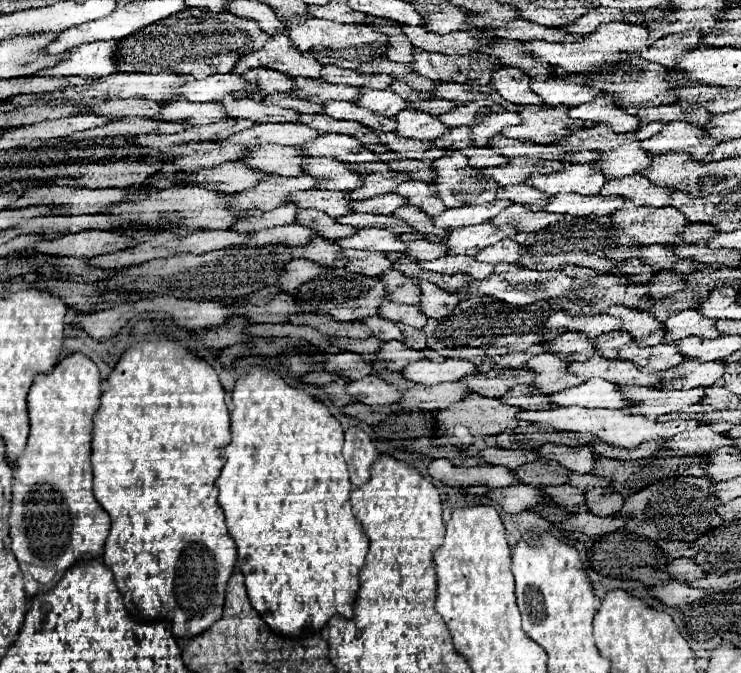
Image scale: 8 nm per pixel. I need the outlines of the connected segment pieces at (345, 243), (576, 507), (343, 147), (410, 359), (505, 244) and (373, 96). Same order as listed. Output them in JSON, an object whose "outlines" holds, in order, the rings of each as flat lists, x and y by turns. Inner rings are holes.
{"outlines":[[[378,227,360,229,352,237,338,239,338,245,342,245,342,249,368,249,368,251,384,251,384,253,406,251,406,243,400,239,400,235]],[[568,483,556,485,556,487,544,487,544,495,550,497,550,499,554,499,554,503,566,507,570,513,588,511,586,495,578,487,572,487]],[[322,135,322,139,312,141,312,143,302,143,304,151,308,155,320,157,334,157,338,161,348,161,348,163,370,163,370,161,380,161,378,153,370,151,366,145,362,145,356,137,350,135]],[[386,341,384,347,380,349,378,357,380,357,382,361,394,361,394,363,398,363,400,367,406,367,408,363,414,363,414,361,422,359,422,357,420,357,420,351,406,347,404,341]],[[500,241,500,243,494,243,492,247,486,247,484,251,480,251,476,255,476,259,482,259,484,263,500,263,500,261,506,261,506,263,516,263,520,259,520,255,524,253,524,245,516,243,516,241]],[[364,89,364,97,360,97,356,103,360,103,362,107,368,107,370,111,376,111,380,115,388,115,394,117,398,115,402,109,410,107,412,103,402,99,398,93,390,91,390,89]]]}

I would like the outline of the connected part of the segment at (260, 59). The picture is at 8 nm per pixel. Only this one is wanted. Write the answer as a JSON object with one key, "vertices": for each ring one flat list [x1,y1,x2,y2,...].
{"vertices":[[274,35,260,51,244,55,236,65,236,73,244,73,252,67,272,67,292,77,316,77,324,69,312,51,298,51,298,47,292,47,292,41,284,35]]}

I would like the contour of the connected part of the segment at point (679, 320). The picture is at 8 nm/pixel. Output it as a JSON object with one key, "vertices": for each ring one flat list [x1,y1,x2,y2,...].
{"vertices":[[684,309,678,315,672,315,670,319,664,321,666,325,666,343,670,341,678,341,682,337,688,335,698,335,698,337,716,337,720,335,720,331,716,329,716,319,710,319,706,315,702,315,702,311,698,309]]}

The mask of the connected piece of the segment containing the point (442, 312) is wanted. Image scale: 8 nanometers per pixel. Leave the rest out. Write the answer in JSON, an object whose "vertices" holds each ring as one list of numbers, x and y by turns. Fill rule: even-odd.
{"vertices":[[420,281,420,289,424,293,424,299,418,305,432,319,444,319,444,317,452,315,454,307,460,303,460,297,456,293,444,291,434,283]]}

